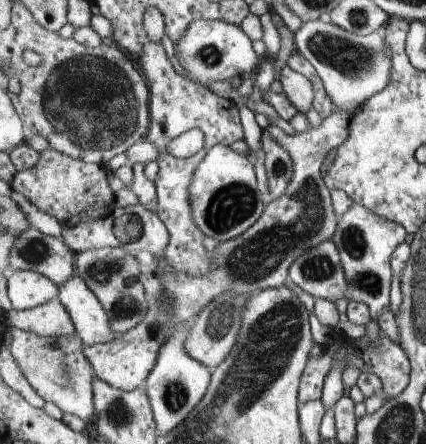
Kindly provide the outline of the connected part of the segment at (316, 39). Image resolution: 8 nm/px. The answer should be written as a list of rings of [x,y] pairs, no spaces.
[[[321,19],[303,22],[294,38],[296,50],[317,69],[335,108],[354,115],[371,97],[391,83],[392,53],[383,31],[361,36]]]

